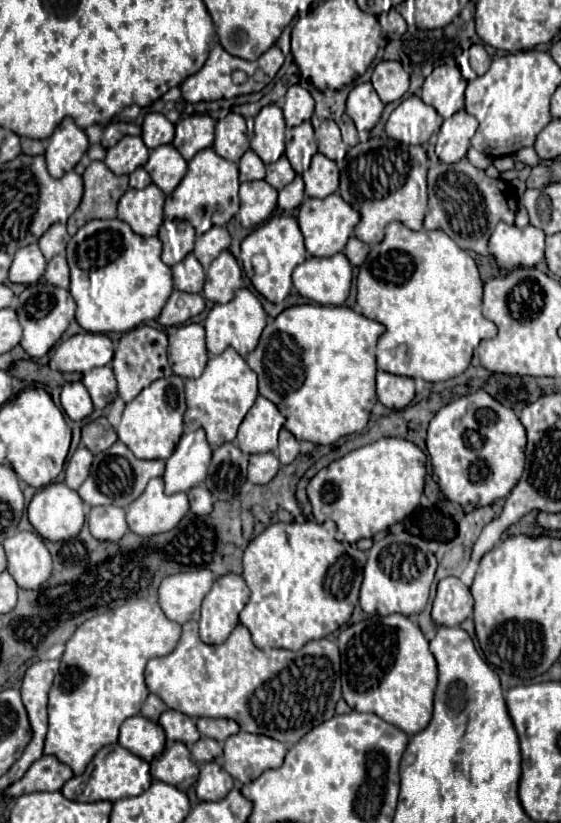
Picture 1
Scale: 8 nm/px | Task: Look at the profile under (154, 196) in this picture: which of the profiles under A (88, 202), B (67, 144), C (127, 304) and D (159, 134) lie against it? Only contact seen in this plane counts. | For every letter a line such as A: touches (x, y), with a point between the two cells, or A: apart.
A: touches (118, 201)
B: apart
C: touches (133, 230)
D: apart

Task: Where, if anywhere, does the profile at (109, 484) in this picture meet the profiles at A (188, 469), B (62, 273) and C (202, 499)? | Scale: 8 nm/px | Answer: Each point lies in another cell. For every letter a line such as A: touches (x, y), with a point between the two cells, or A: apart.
A: touches (164, 468)
B: apart
C: apart

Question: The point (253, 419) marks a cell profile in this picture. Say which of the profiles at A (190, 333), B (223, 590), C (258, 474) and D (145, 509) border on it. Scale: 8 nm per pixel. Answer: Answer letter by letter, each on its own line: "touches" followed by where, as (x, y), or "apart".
A: apart
B: apart
C: touches (262, 452)
D: apart

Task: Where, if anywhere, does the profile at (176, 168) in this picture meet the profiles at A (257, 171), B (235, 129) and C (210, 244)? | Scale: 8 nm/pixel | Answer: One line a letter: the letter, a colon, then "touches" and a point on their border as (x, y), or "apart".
A: apart
B: apart
C: apart

